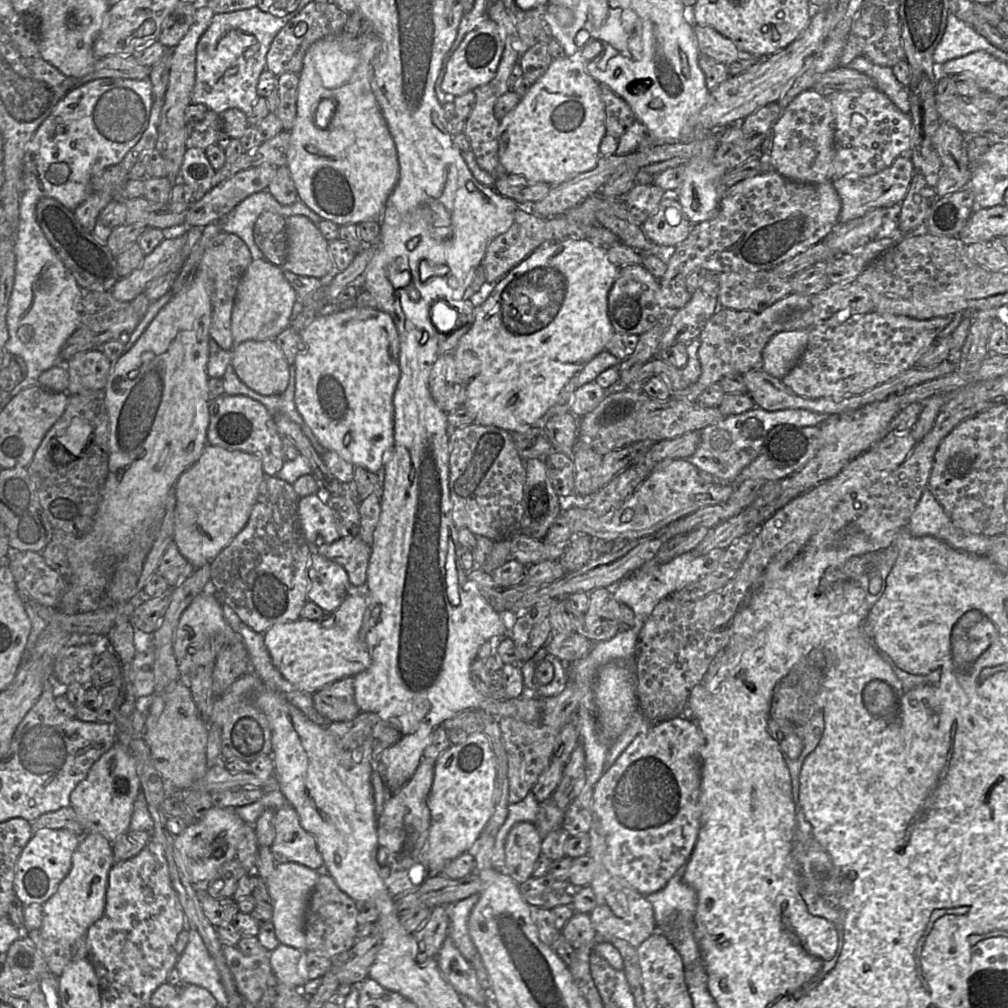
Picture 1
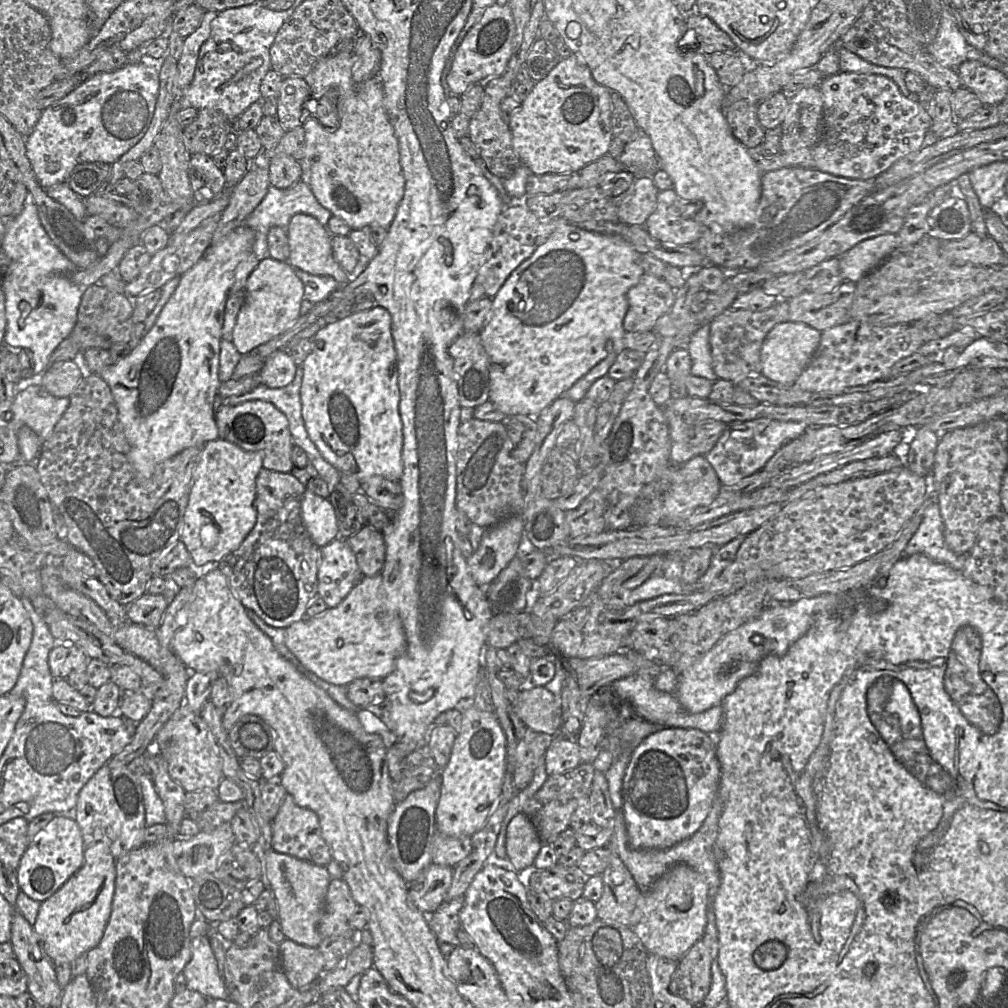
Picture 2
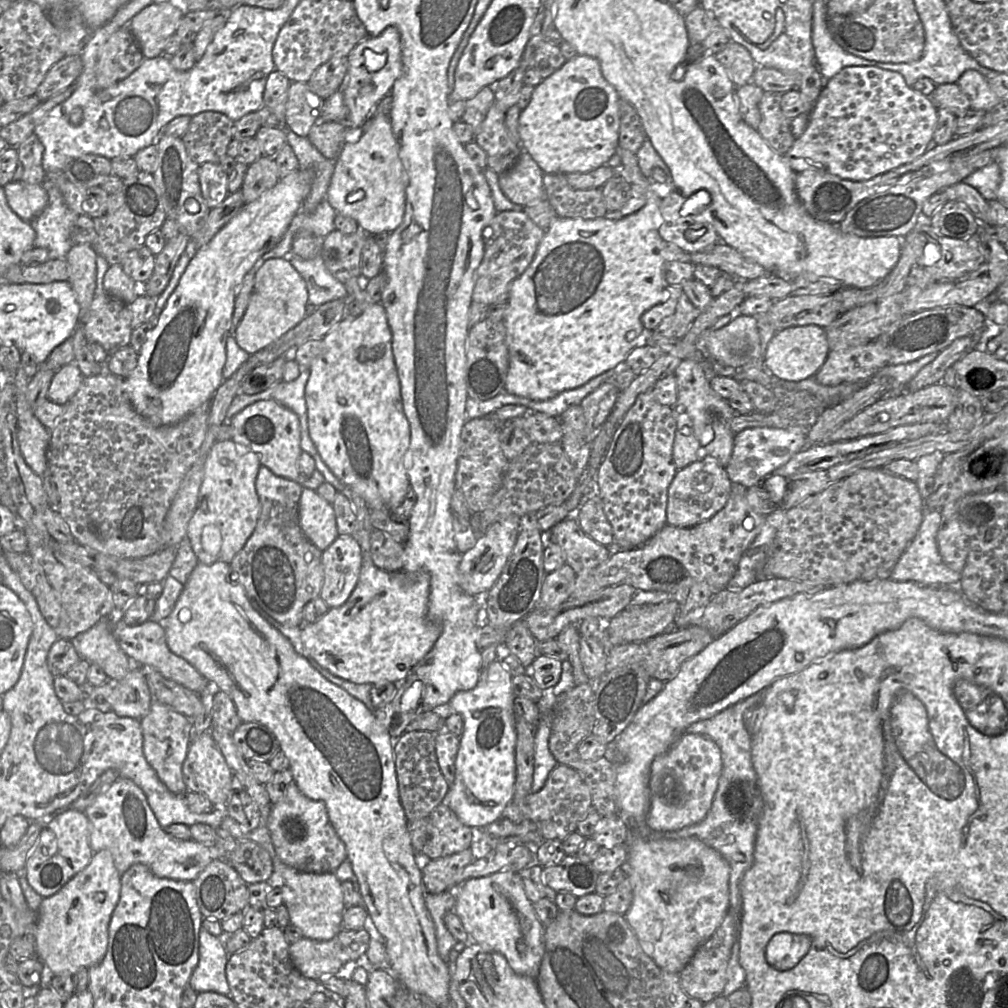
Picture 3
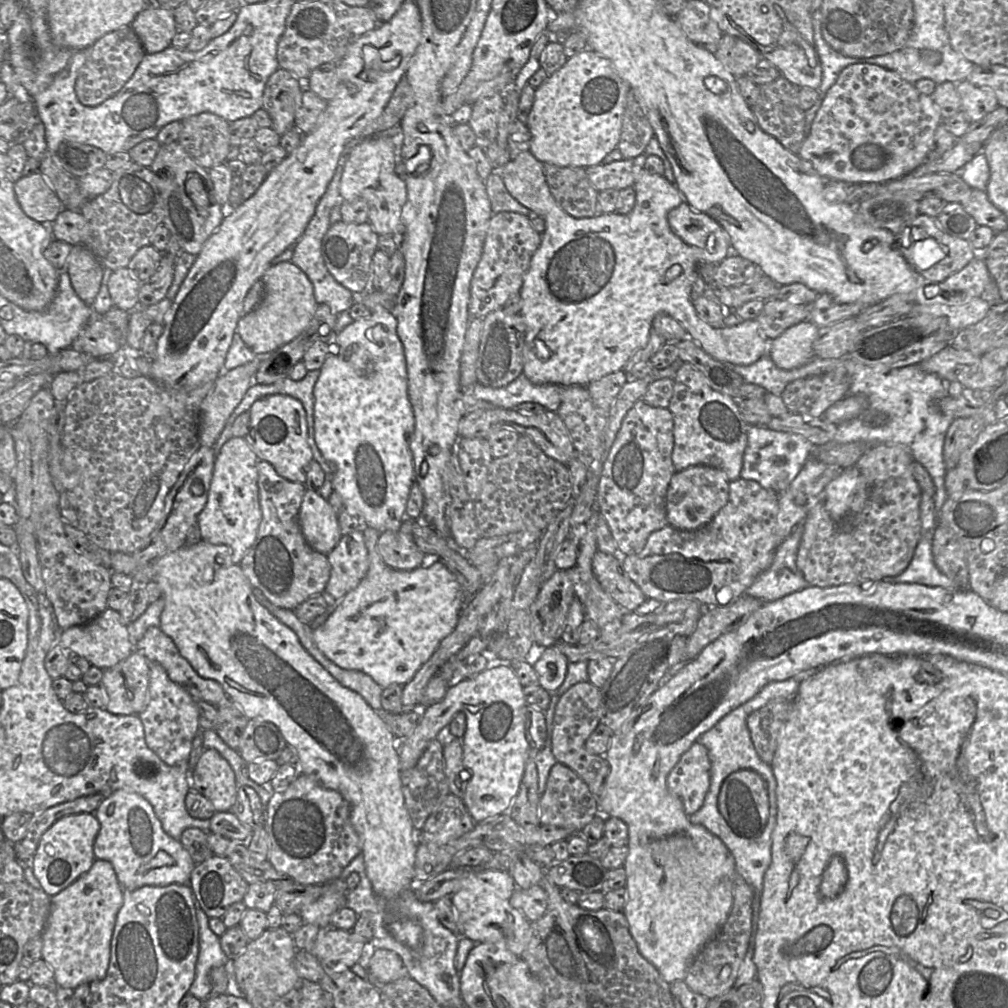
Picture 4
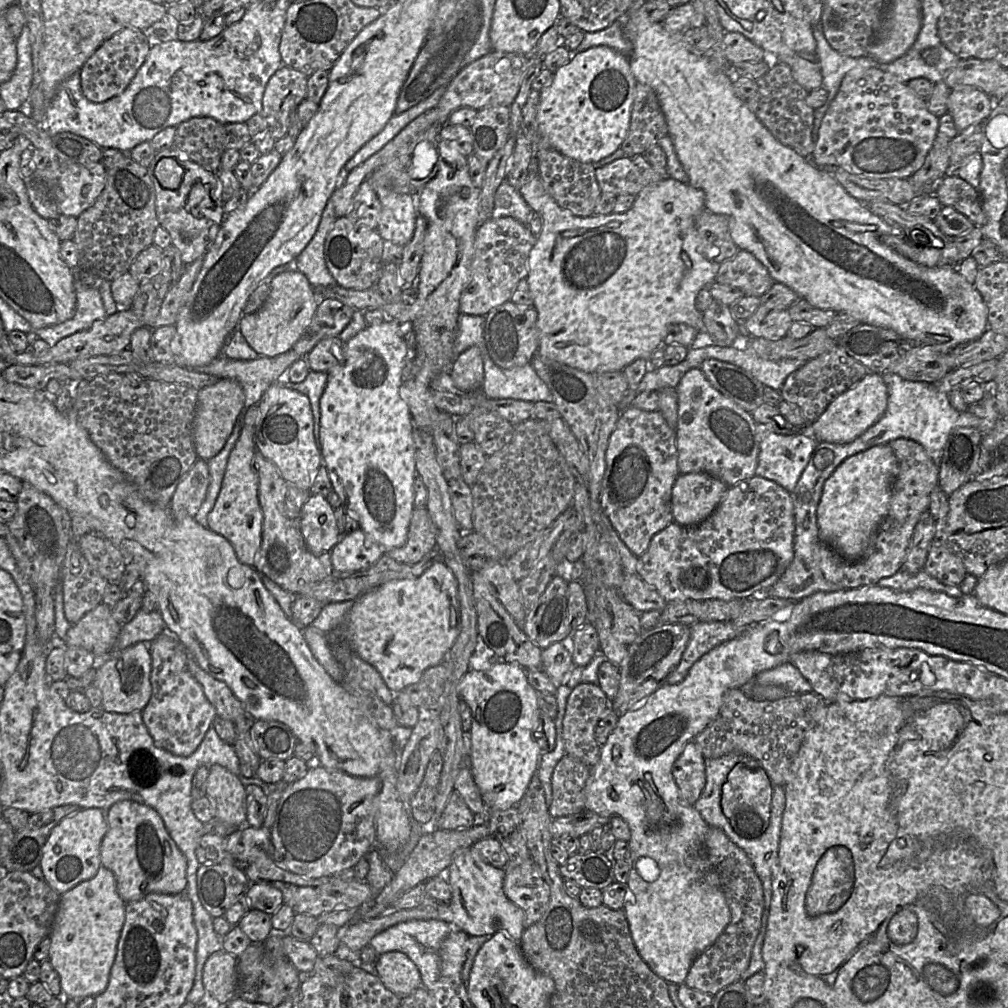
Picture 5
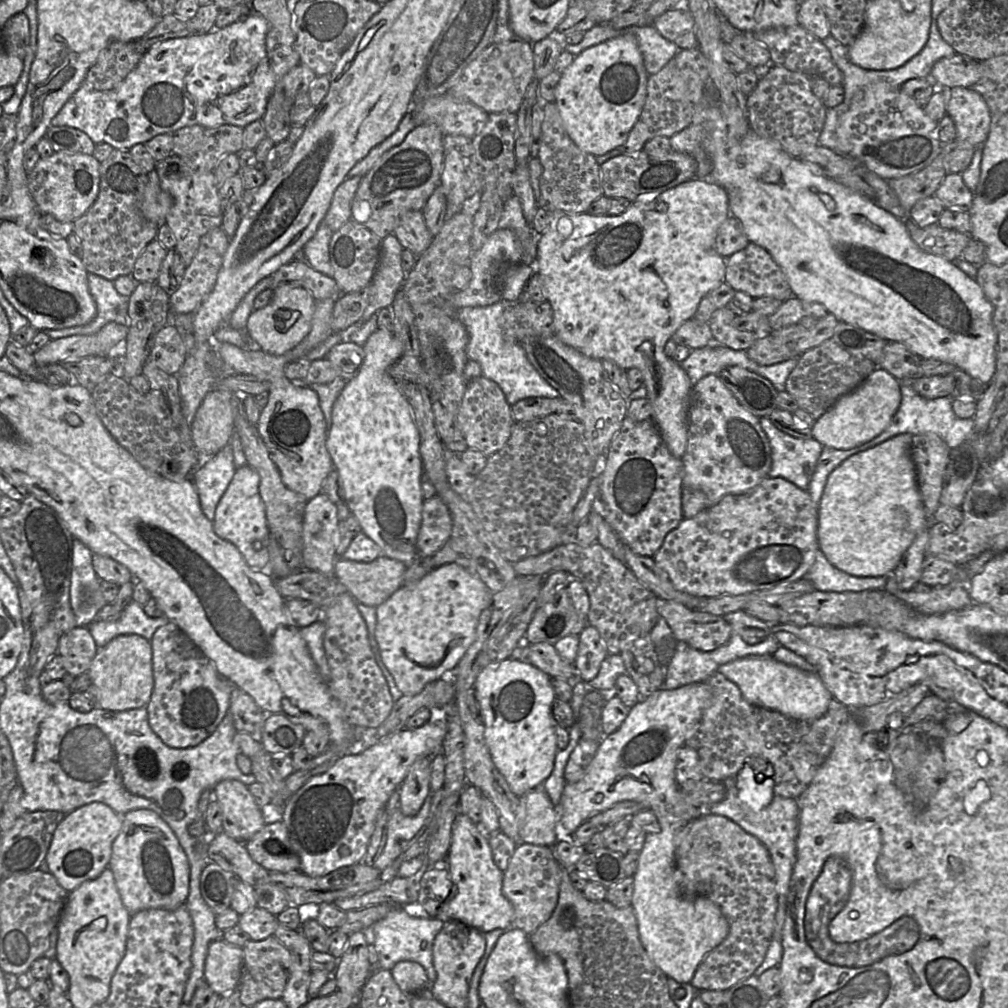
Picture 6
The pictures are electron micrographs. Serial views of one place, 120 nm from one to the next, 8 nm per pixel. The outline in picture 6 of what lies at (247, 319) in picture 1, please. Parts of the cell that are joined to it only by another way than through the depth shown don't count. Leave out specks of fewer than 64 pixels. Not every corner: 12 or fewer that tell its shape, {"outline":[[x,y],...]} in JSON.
{"outline":[[278,285],[252,311],[245,332],[282,355],[310,332],[316,300]]}

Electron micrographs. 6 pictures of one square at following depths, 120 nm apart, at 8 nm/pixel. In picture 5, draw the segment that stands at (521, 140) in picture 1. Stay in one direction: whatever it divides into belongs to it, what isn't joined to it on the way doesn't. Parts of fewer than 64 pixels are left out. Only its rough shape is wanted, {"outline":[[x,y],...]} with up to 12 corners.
{"outline":[[607,46],[539,92],[538,137],[581,163],[627,136],[636,83]]}

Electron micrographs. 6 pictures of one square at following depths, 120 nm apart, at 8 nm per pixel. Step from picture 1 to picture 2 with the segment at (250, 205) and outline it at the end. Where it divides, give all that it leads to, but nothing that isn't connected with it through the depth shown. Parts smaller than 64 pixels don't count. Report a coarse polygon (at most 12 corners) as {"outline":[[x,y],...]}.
{"outline":[[299,180],[279,189],[270,185],[243,222],[255,231],[253,252],[269,257],[269,229],[287,230],[299,213],[325,228],[331,212]]}

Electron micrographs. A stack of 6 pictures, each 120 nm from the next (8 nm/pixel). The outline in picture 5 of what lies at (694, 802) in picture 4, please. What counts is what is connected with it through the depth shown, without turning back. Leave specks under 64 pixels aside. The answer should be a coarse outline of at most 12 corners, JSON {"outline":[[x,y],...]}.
{"outline":[[689,741],[672,774],[694,805],[706,784],[705,759]]}

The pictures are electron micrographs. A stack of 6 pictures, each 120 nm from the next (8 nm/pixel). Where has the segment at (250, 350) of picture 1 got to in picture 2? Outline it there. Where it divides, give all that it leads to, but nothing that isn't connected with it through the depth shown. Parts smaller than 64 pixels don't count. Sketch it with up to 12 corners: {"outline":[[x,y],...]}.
{"outline":[[285,349],[273,352],[259,372],[260,384],[283,388],[297,365]]}

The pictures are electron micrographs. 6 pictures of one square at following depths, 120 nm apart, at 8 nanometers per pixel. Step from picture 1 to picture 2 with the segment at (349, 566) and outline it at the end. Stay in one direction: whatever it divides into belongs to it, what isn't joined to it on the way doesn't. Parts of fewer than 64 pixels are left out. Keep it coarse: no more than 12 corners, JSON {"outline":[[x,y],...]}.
{"outline":[[363,526],[346,542],[361,578],[380,574],[386,545]]}

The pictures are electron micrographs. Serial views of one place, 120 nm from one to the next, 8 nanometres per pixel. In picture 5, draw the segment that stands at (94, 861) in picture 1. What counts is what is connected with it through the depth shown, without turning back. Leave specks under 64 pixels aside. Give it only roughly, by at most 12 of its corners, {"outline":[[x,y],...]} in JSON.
{"outline":[[114,873],[61,895],[62,996],[105,991],[126,917]]}

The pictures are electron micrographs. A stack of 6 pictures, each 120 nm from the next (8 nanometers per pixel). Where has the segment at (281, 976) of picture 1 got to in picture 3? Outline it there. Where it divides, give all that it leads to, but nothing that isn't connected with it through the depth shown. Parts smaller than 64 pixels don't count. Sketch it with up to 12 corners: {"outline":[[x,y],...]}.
{"outline":[[302,938],[290,944],[295,968],[313,980],[345,967],[329,941]]}

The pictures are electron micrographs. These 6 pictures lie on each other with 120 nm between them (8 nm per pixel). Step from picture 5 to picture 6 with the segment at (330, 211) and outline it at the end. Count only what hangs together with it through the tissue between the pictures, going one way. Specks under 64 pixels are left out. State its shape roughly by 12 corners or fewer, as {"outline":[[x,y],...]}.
{"outline":[[322,221],[302,248],[302,259],[332,276],[329,242],[333,232]]}

